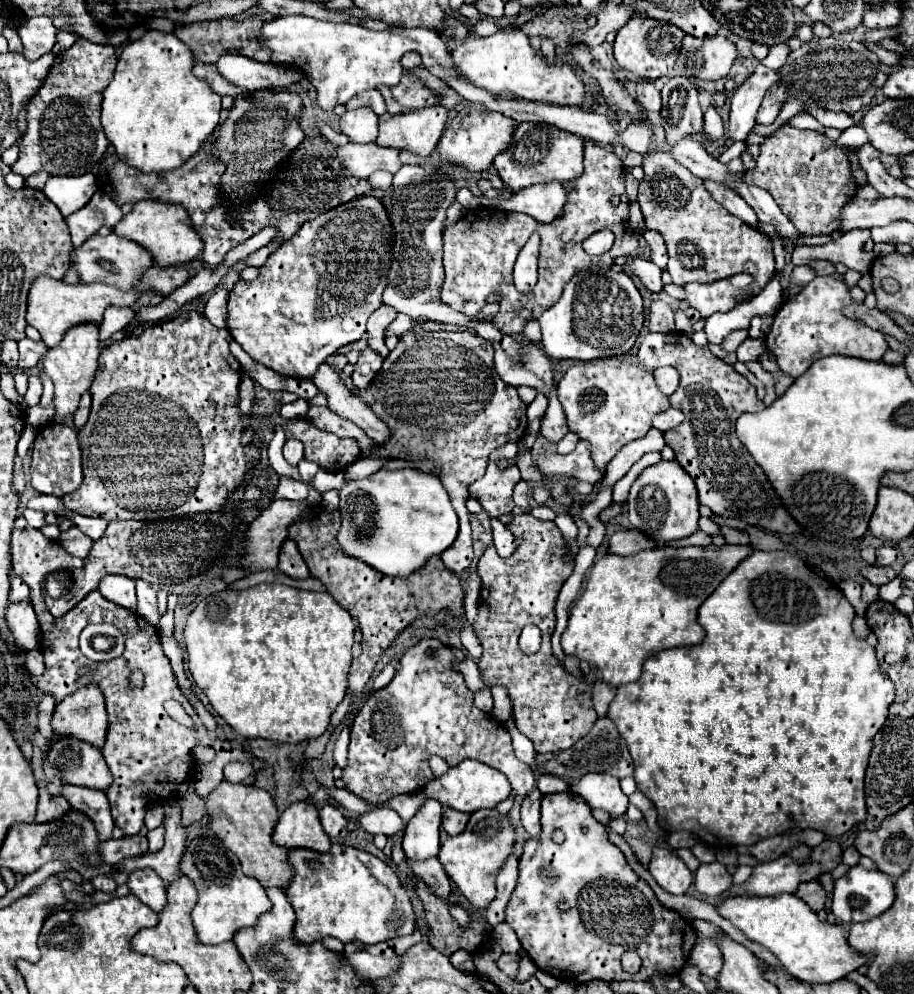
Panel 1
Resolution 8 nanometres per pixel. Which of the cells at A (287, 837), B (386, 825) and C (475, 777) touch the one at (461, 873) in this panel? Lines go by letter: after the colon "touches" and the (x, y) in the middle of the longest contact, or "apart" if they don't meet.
A: apart
B: apart
C: touches (482, 808)

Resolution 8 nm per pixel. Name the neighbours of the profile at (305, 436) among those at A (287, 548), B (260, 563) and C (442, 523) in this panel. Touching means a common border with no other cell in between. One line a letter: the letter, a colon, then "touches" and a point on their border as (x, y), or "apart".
A: apart
B: touches (313, 461)
C: touches (331, 470)

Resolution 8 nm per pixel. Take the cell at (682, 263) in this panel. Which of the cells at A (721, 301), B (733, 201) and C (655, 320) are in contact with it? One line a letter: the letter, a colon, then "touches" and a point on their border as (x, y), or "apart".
A: touches (723, 278)
B: touches (725, 208)
C: apart

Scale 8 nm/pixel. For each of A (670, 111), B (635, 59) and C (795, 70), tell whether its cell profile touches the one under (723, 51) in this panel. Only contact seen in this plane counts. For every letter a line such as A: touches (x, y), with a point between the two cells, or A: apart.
A: touches (684, 74)
B: touches (678, 53)
C: apart

